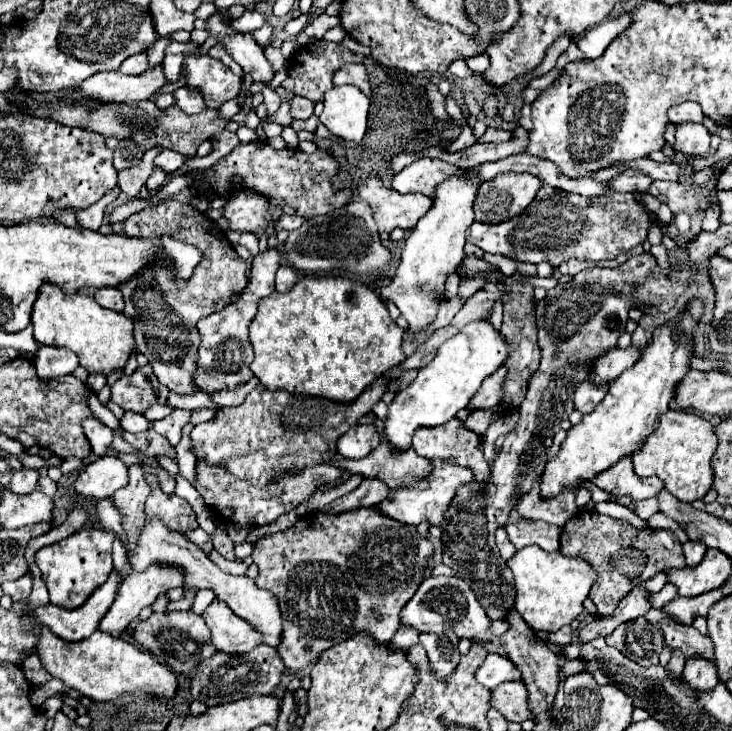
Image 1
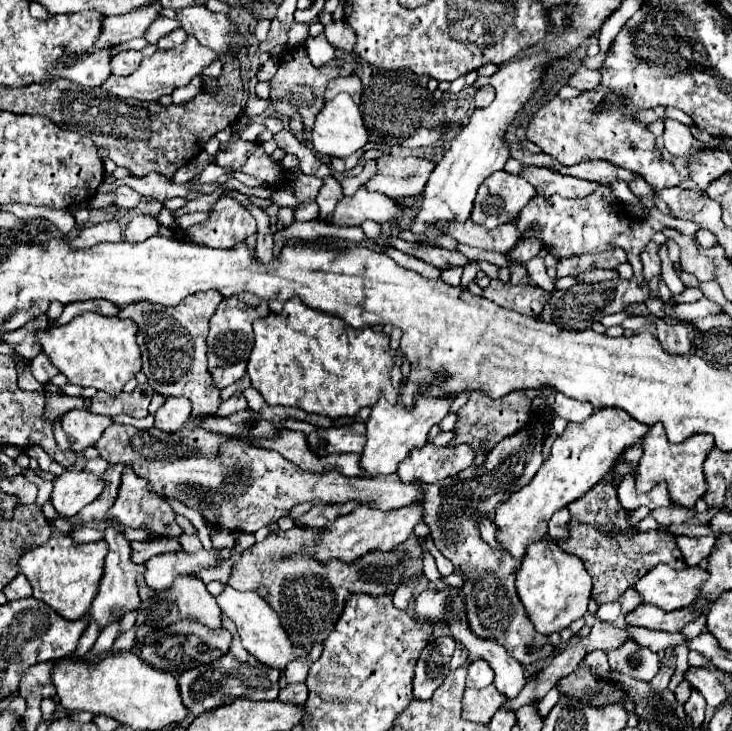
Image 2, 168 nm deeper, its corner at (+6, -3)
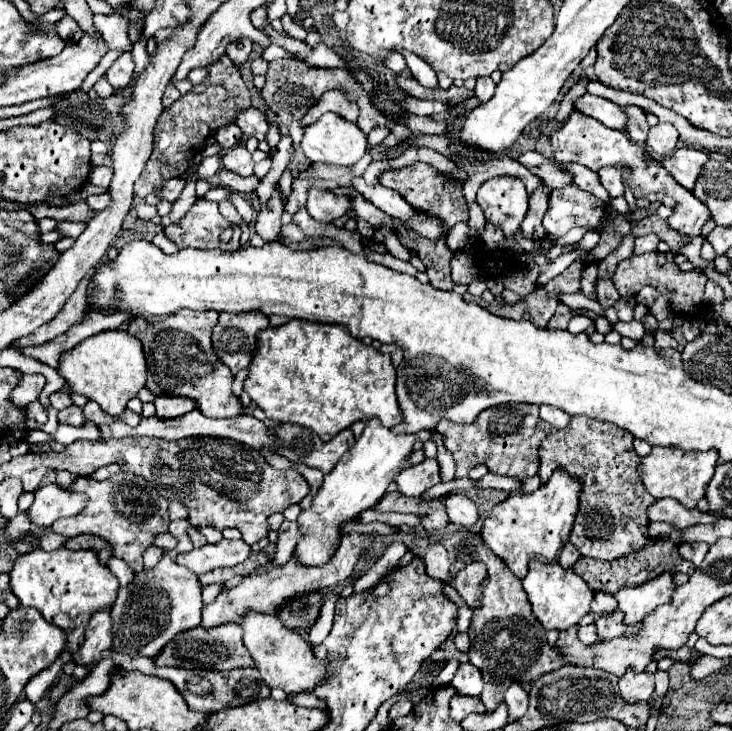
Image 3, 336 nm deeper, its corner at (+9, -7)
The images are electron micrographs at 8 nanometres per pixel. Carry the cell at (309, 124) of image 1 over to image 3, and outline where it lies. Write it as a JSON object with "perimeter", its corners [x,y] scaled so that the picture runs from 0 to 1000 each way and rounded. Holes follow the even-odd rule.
{"perimeter":[[[342,145],[339,150],[325,153],[320,170],[322,170],[322,172],[331,178],[331,183],[336,183],[336,186],[350,183],[350,181],[363,183],[363,178],[366,178],[366,170],[363,170],[363,164],[361,164],[361,156],[358,156],[352,148],[347,148],[347,145]]]}

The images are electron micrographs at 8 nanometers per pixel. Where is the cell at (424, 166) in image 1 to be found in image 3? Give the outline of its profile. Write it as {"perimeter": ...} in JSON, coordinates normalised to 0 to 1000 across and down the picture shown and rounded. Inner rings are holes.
{"perimeter":[[[497,211],[495,219],[478,230],[456,230],[451,224],[423,224],[418,233],[407,235],[399,249],[399,268],[393,271],[391,287],[402,293],[410,282],[415,282],[415,265],[423,257],[434,260],[456,260],[459,254],[478,254],[481,244],[495,241],[503,224],[508,222],[505,211]]]}

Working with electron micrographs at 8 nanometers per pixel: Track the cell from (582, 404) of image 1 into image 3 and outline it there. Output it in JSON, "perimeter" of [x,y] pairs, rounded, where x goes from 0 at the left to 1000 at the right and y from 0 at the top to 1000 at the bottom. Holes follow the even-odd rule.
{"perimeter":[[[740,555],[738,558],[738,569],[743,577],[749,577],[757,585],[773,585],[779,577],[779,569],[762,558],[751,558],[751,555]]]}

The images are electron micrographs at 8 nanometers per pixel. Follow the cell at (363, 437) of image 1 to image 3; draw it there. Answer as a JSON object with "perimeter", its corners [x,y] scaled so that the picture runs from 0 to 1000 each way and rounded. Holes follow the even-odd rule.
{"perimeter":[[[380,580],[369,585],[374,596],[380,596],[380,624],[402,632],[418,635],[423,640],[434,640],[443,648],[462,635],[470,618],[484,610],[481,588],[467,588],[451,605],[440,605],[429,591],[404,580]]]}

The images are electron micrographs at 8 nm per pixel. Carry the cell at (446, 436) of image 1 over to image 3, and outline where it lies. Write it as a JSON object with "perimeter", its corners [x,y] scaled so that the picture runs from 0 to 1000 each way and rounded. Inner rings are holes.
{"perimeter":[[[579,629],[568,637],[560,637],[560,640],[549,643],[538,659],[541,659],[546,676],[571,681],[579,670],[585,670],[601,659],[598,632],[596,629]]]}

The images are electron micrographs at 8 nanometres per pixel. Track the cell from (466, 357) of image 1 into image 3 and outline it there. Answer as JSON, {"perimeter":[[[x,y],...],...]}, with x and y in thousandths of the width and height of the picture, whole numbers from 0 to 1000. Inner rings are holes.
{"perimeter":[[[514,572],[500,577],[497,594],[486,607],[467,624],[459,640],[443,651],[443,662],[434,676],[426,681],[426,692],[413,698],[407,706],[407,744],[402,750],[402,763],[415,774],[440,774],[445,772],[467,736],[467,717],[486,714],[497,698],[511,695],[519,681],[527,676],[533,659],[555,640],[563,621],[566,596],[563,594],[536,594],[530,585],[522,585]]]}

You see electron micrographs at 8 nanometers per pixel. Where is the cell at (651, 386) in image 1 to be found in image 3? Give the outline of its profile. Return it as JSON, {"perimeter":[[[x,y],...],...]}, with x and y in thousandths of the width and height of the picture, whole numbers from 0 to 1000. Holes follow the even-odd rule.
{"perimeter":[[[760,643],[746,665],[735,668],[727,676],[699,673],[694,684],[675,692],[669,706],[658,720],[658,739],[678,758],[705,791],[716,791],[721,782],[724,766],[760,769],[768,750],[779,736],[779,722],[790,700],[790,673],[795,662],[787,654],[779,654],[773,646]]]}

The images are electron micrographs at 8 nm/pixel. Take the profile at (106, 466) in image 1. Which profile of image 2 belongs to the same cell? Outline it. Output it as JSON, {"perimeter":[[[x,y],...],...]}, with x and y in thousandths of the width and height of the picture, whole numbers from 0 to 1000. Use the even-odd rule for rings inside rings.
{"perimeter":[[[92,643],[72,659],[70,689],[86,709],[102,706],[113,692],[127,687],[141,670],[146,659],[124,648],[119,643]]]}

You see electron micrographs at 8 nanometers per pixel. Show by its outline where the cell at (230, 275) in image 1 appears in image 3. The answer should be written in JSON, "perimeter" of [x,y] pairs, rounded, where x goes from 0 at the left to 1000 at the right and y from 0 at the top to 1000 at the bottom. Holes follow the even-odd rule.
{"perimeter":[[[246,424],[216,446],[202,446],[197,438],[186,435],[175,443],[175,454],[183,457],[197,473],[197,487],[202,495],[199,531],[210,542],[257,542],[270,550],[273,564],[284,572],[328,569],[333,566],[333,555],[317,536],[320,512],[298,492],[290,476],[287,460],[295,443],[292,438],[292,427]]]}

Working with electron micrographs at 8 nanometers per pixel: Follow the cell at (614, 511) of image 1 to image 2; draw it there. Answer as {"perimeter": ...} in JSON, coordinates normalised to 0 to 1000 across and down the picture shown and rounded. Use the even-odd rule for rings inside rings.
{"perimeter":[[[922,733],[925,736],[925,747],[933,755],[933,766],[939,774],[952,774],[960,763],[969,761],[977,736],[974,733],[963,733],[963,736],[944,736],[944,733]]]}

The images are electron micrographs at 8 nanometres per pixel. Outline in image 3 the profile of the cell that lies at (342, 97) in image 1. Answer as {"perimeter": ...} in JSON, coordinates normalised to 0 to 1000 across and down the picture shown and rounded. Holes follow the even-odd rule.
{"perimeter":[[[448,153],[415,175],[410,202],[426,222],[445,222],[473,230],[497,213],[500,183],[484,167]]]}

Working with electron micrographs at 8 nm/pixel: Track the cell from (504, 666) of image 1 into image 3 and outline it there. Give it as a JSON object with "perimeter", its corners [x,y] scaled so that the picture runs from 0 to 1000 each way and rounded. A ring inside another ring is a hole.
{"perimeter":[[[637,906],[637,908],[628,908],[615,938],[631,952],[656,952],[661,933],[658,933],[658,922],[653,919],[653,914]]]}

